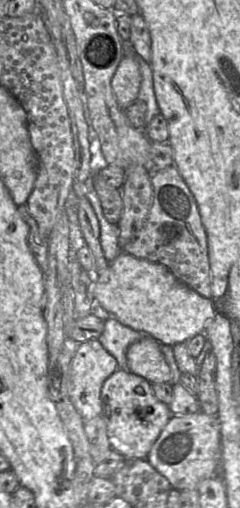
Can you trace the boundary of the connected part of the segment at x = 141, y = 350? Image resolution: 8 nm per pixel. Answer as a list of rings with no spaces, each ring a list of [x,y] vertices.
[[[146,336],[130,345],[127,350],[128,370],[151,384],[171,381],[171,370],[161,350],[161,343]]]

